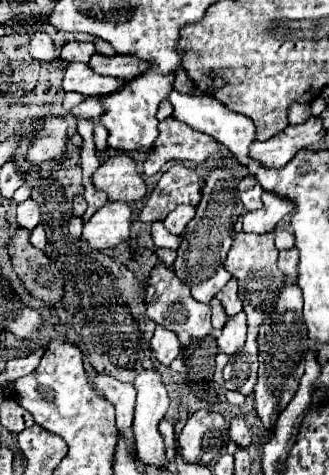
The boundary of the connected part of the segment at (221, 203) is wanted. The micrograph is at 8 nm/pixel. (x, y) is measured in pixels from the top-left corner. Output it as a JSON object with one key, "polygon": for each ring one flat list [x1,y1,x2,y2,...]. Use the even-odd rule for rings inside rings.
{"polygon":[[228,166,212,168,204,180,202,200,196,208,196,216,190,220,190,224,182,236,178,256,172,266,174,274,178,278,182,278,186,286,190,286,192,296,198,302,208,304,216,296,216,292,232,278,230,272,224,268,224,260,232,246,234,224,242,212,244,212,244,208,242,208,238,190,236,190,236,180,232,176,232,170]]}

